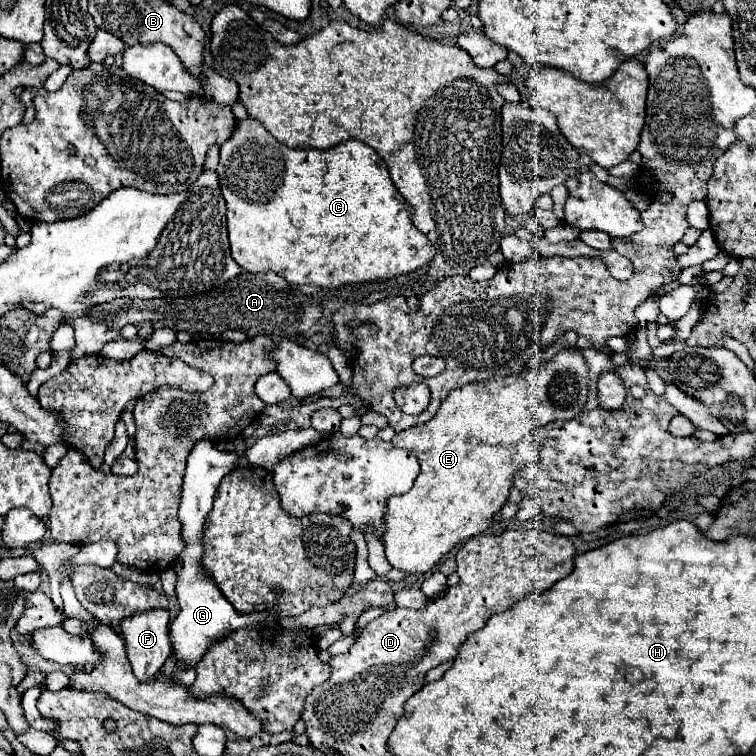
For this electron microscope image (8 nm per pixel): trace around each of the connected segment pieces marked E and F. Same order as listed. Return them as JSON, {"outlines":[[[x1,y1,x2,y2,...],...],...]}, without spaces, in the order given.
{"outlines":[[[572,345,562,349,538,369,524,369,516,375,474,381,452,389,448,397,442,399,440,409,430,421,396,433,392,443,416,453,420,461,420,475,408,493,388,499,388,513,384,517,386,531,382,539,386,559,392,567,404,569,410,575,428,573,460,541,482,535,490,527,494,513,498,513,506,503,514,473,530,461,538,461,538,451,532,447,534,429,558,419,576,419,586,405,590,391,588,383,588,365,582,349]],[[152,609,148,613,136,613,134,617,128,617,122,621,122,633,126,641,126,655,132,665,132,671,138,681,148,683,162,671,166,659,170,657,170,639,168,639,168,623,170,613,164,609]]]}

